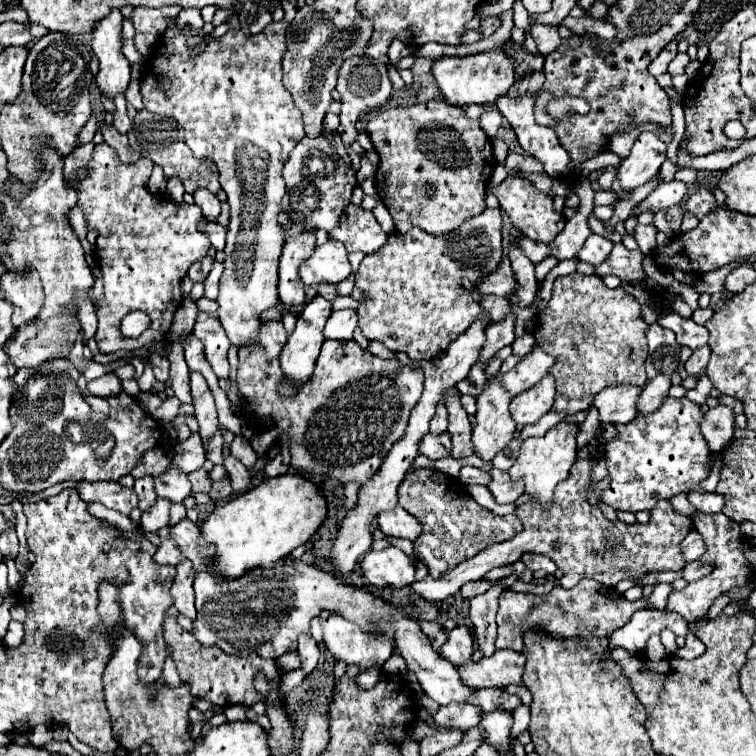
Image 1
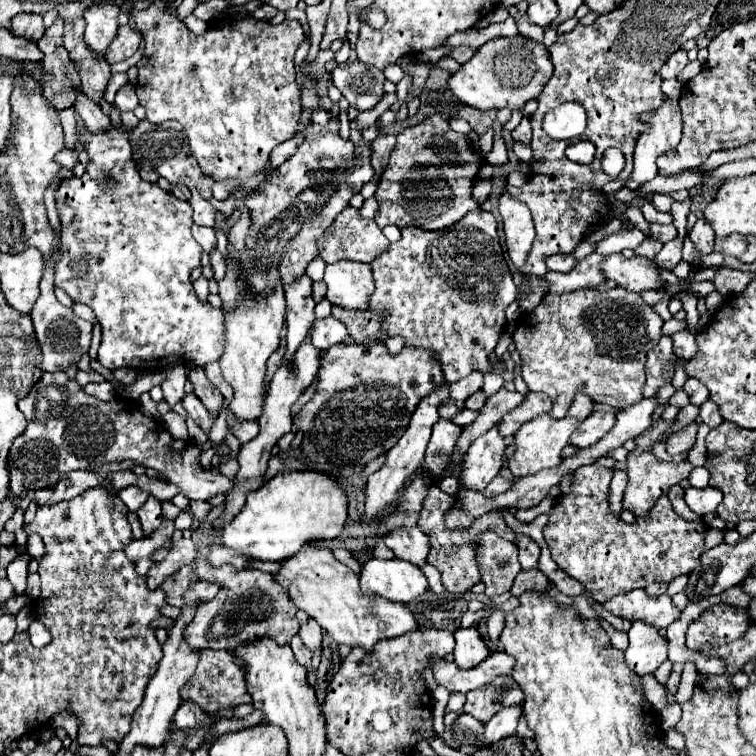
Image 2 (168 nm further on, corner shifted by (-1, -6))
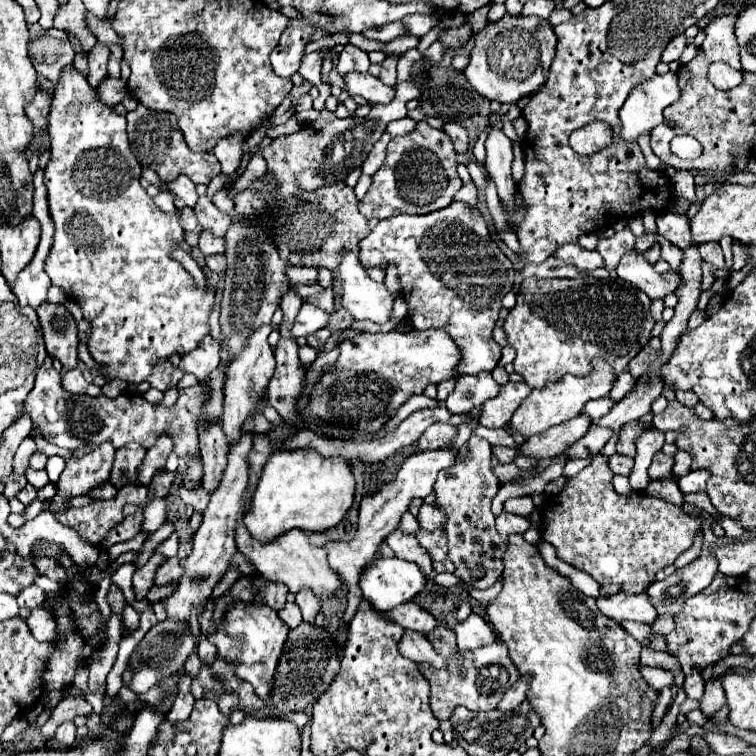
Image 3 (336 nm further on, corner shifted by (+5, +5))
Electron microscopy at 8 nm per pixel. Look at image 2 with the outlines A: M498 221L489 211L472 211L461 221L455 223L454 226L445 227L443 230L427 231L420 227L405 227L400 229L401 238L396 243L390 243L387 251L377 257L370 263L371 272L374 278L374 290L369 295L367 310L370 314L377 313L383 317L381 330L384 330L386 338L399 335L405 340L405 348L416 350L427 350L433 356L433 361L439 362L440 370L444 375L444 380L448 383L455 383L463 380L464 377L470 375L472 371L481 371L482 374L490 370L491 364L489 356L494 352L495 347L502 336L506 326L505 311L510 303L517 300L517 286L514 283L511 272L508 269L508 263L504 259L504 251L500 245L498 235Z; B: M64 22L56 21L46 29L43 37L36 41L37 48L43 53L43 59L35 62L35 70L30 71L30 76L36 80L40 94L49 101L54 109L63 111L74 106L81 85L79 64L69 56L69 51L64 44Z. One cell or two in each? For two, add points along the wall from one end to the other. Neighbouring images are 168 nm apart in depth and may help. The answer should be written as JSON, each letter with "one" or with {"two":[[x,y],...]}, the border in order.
{"A":"one","B":"one"}

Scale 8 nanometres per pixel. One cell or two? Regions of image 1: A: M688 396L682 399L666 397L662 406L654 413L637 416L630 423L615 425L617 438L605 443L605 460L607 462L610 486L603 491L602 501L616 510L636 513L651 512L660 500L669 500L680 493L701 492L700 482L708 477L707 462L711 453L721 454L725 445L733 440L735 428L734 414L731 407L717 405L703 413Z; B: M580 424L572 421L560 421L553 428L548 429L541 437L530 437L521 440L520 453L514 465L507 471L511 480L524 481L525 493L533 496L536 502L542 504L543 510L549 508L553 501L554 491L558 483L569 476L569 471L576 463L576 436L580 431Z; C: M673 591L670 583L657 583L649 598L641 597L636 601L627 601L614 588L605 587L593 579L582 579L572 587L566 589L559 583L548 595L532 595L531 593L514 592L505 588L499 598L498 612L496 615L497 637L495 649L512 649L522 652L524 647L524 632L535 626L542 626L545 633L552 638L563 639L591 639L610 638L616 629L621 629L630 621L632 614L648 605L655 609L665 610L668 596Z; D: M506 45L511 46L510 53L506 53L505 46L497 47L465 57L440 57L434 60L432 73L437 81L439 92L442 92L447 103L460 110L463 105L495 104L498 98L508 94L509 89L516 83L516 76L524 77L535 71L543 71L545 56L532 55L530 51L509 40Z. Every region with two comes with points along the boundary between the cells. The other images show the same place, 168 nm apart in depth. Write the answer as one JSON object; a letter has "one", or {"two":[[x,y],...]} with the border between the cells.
{"A":{"two":[[703,413],[700,422],[700,434],[711,452]]},"B":"one","C":"one","D":"one"}

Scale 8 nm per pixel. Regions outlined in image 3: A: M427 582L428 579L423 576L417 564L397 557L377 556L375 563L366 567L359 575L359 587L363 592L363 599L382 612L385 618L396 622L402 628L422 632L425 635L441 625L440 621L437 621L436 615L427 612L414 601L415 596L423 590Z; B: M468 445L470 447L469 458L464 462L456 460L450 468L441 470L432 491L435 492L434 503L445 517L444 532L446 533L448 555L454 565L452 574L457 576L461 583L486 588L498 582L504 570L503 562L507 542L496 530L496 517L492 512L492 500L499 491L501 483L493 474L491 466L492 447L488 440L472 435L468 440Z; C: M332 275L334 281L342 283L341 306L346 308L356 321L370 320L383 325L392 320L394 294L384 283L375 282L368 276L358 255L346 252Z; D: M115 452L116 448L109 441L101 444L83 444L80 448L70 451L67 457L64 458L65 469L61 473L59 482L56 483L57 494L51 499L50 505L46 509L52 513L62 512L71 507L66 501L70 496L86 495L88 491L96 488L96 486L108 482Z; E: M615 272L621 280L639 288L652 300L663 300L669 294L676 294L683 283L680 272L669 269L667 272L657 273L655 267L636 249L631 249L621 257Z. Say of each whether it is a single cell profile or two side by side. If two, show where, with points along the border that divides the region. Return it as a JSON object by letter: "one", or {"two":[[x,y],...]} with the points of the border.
{"A":{"two":[[413,601],[400,603],[382,613]]},"B":"one","C":"one","D":"one","E":"one"}

